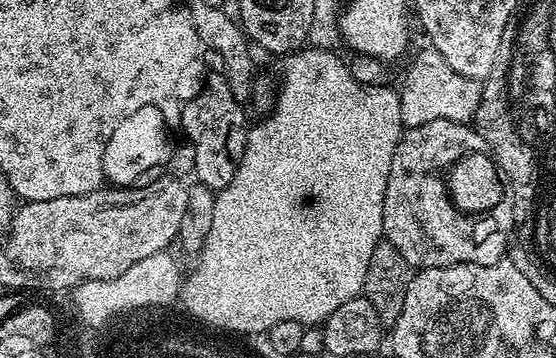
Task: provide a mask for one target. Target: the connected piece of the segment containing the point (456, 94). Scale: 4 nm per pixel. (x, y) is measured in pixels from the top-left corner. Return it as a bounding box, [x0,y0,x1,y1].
[400,49,482,128]

